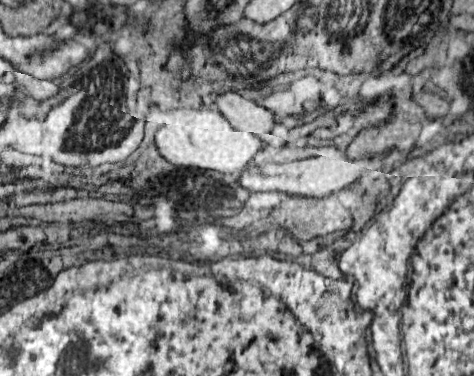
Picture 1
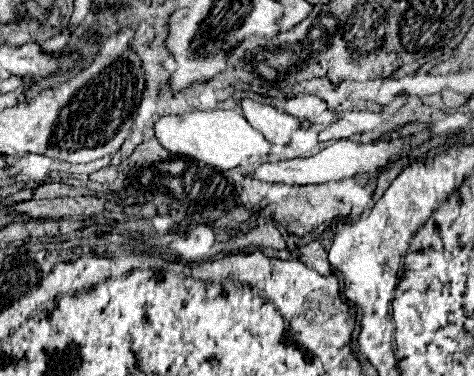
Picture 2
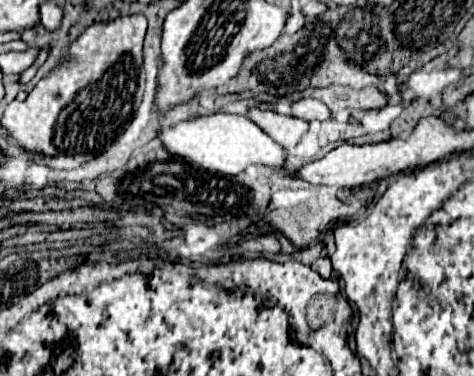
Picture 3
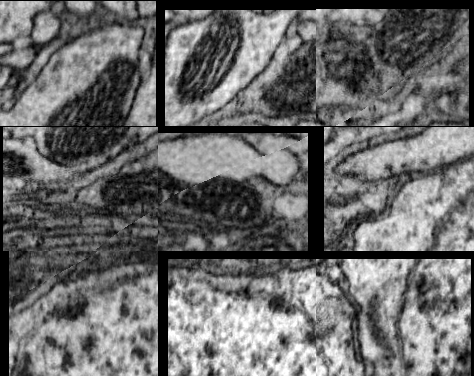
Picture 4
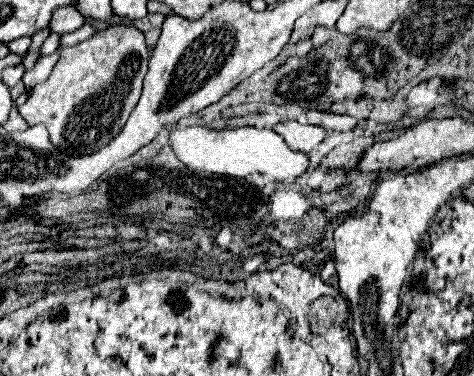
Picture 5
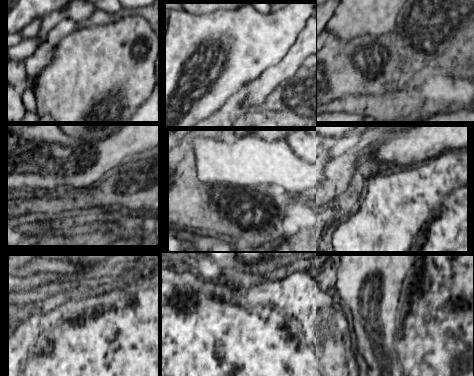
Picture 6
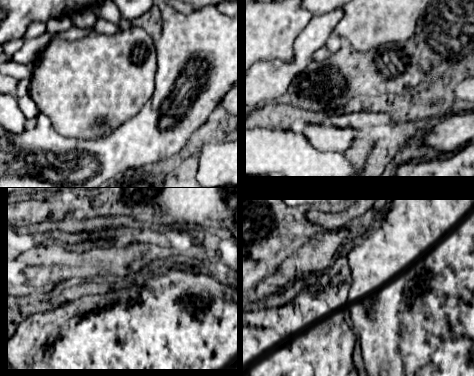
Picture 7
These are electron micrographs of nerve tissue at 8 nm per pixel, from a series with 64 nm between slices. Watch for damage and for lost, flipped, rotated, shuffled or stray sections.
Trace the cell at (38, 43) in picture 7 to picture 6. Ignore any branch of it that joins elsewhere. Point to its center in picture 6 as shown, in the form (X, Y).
(27, 47)

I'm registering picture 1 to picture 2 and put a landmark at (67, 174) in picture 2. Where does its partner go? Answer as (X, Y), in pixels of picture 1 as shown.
(77, 180)

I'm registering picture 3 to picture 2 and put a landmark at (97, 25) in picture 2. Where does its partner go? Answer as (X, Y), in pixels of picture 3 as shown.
(100, 24)

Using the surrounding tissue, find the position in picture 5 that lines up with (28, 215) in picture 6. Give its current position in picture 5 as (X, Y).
(19, 227)

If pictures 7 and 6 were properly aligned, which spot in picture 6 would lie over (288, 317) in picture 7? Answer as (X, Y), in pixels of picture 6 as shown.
(282, 298)

